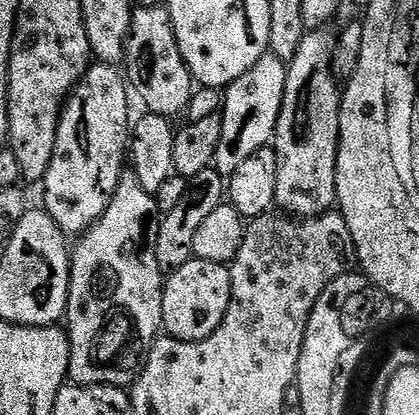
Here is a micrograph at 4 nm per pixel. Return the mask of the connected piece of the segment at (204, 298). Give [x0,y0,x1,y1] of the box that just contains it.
[162,256,232,341]

